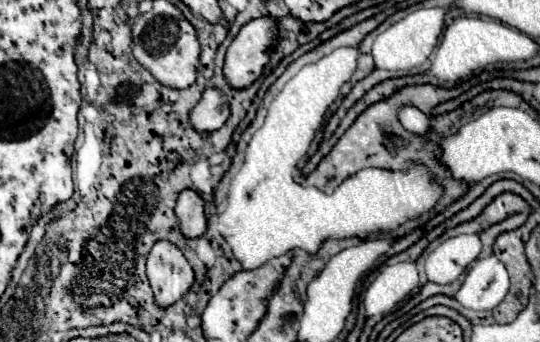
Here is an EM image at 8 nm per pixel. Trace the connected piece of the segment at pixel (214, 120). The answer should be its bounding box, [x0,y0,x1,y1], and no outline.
[190,88,230,134]

